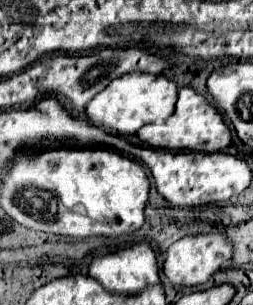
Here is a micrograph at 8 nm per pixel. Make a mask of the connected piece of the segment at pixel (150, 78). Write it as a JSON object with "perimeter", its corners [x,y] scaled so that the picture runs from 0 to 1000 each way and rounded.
{"perimeter":[[[494,243],[478,256],[455,256],[415,295],[399,295],[344,348],[344,387],[368,413],[407,420],[423,433],[462,439],[534,439],[549,420],[597,400],[652,400],[700,334],[700,275],[676,269],[652,249],[605,249],[605,243]]]}

